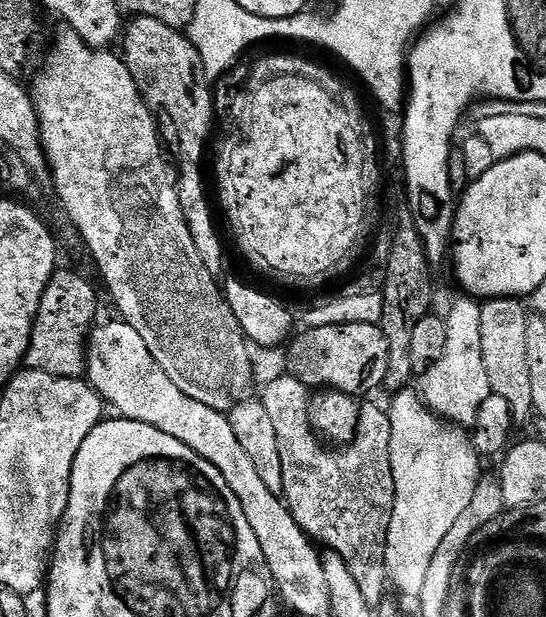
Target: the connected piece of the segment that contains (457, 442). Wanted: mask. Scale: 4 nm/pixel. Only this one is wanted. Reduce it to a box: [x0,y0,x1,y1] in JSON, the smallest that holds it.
[385,388,481,599]

